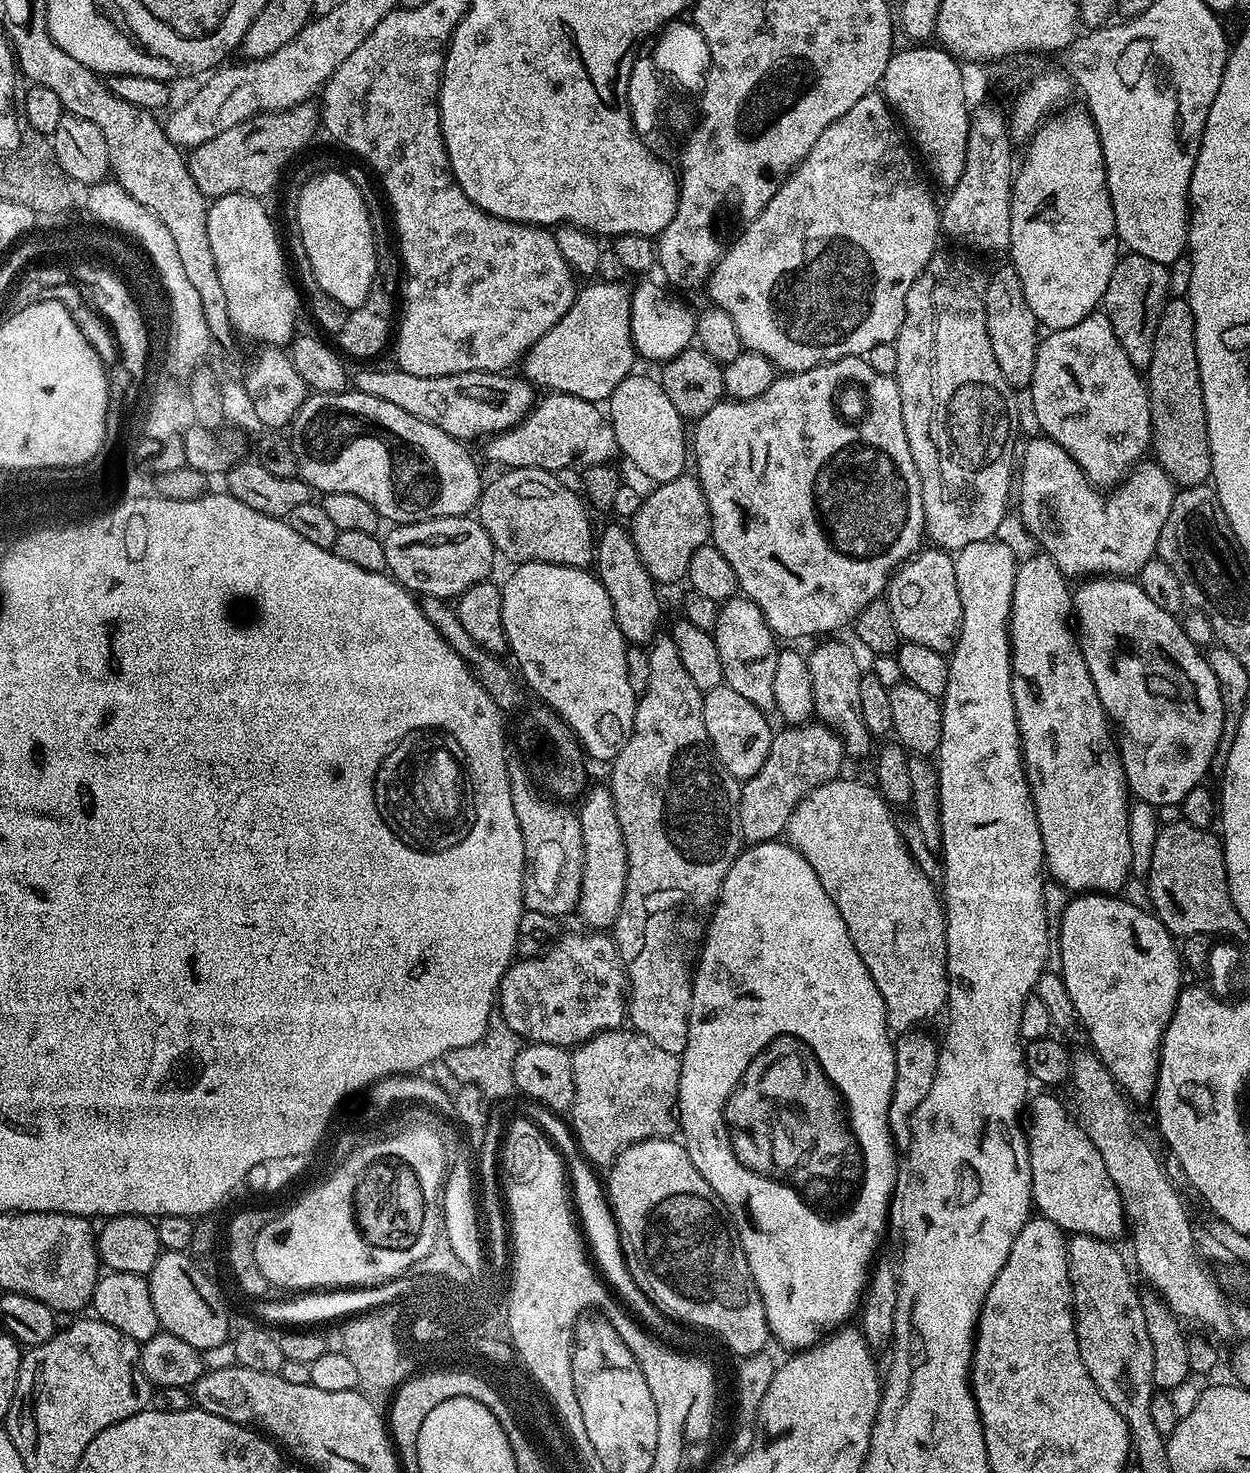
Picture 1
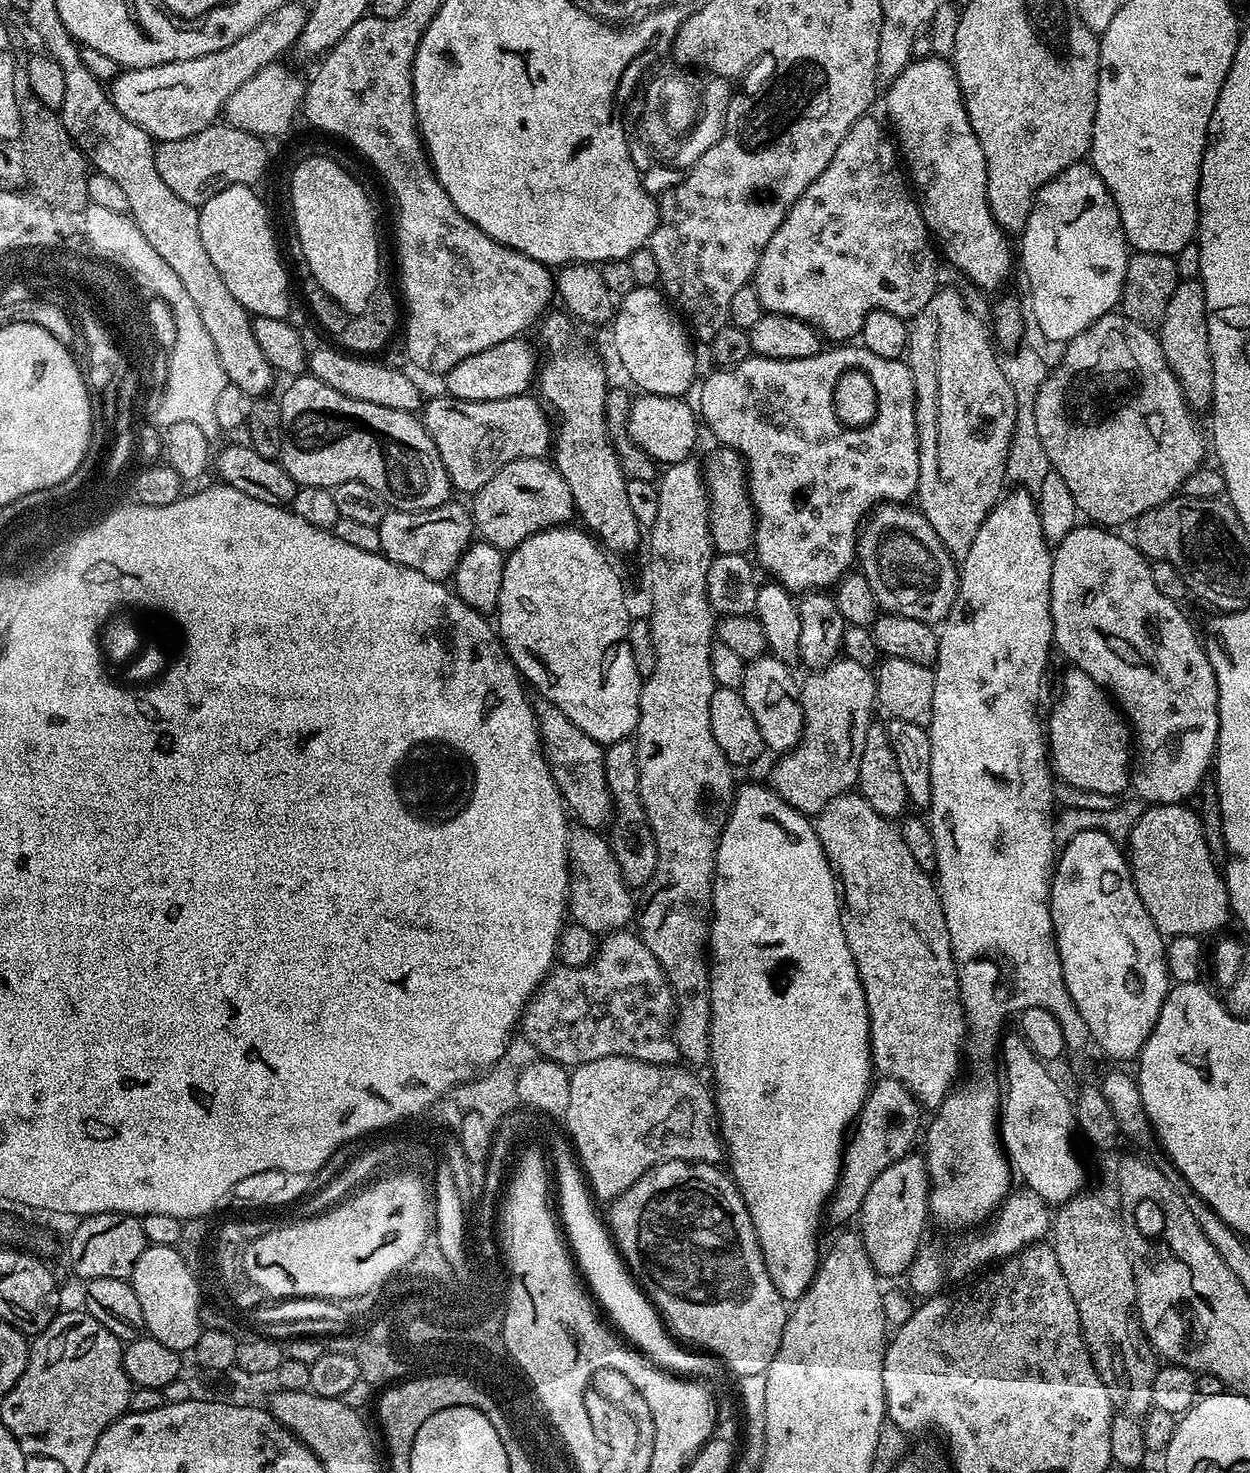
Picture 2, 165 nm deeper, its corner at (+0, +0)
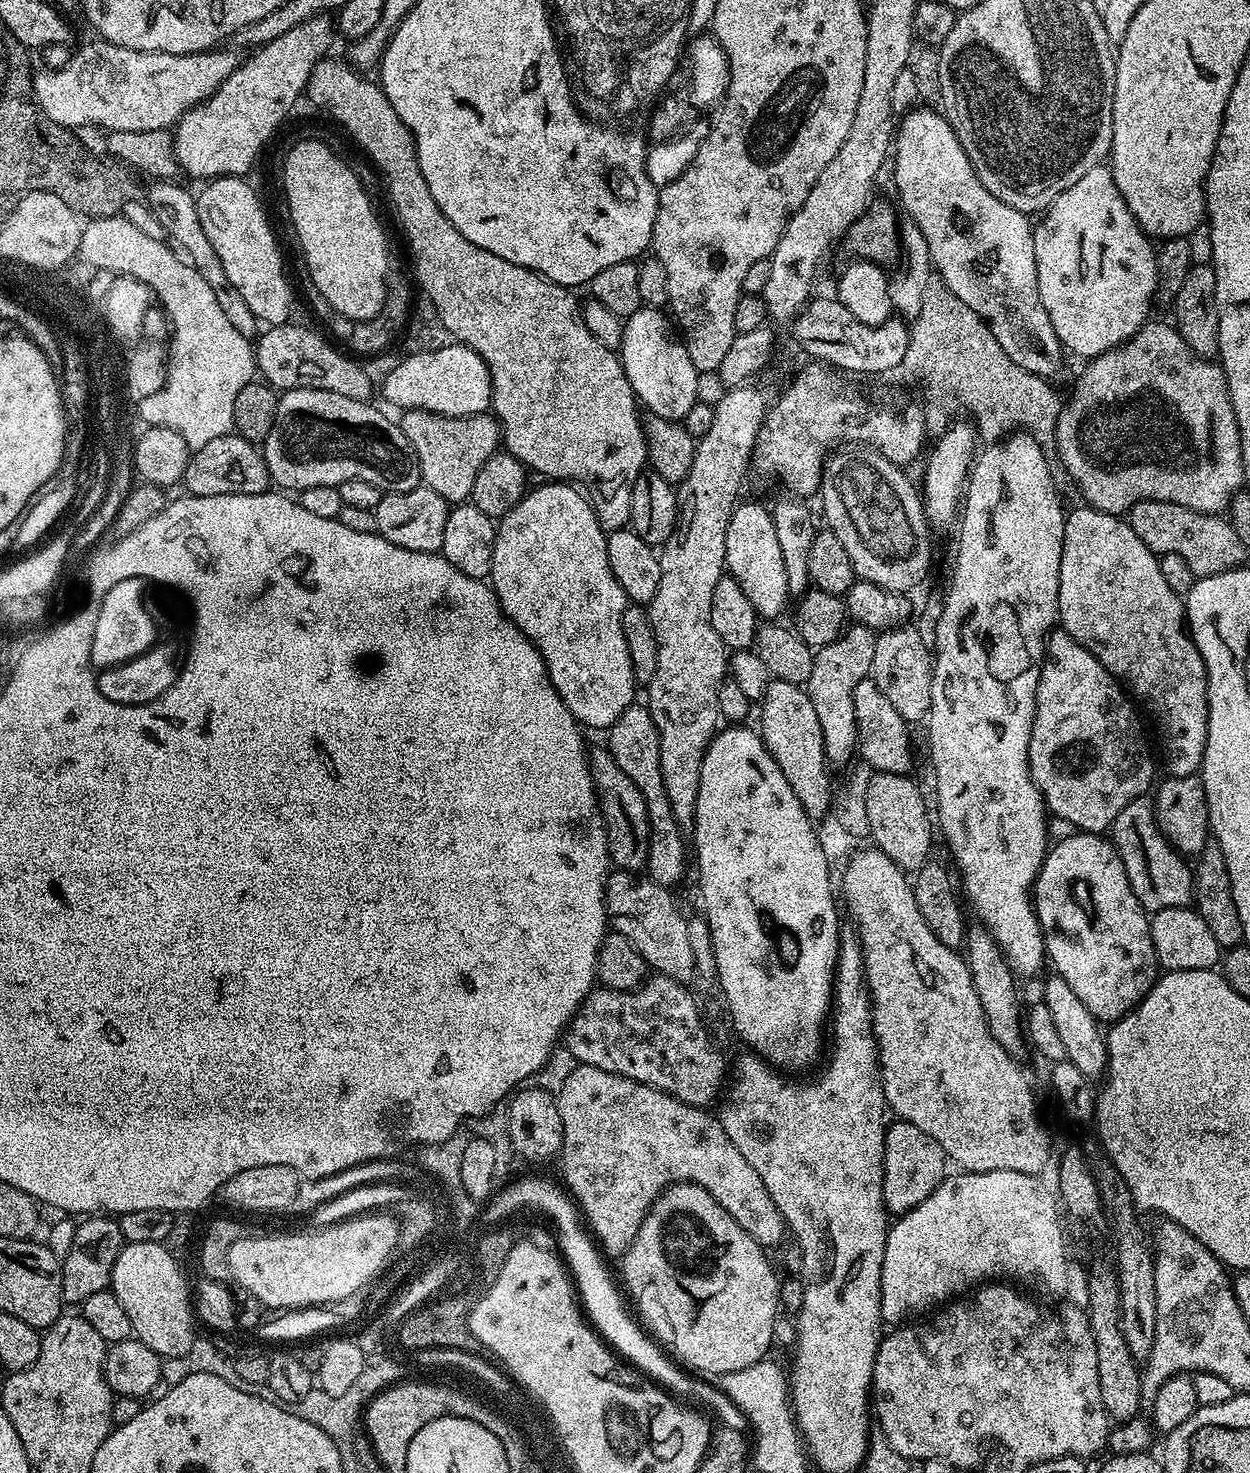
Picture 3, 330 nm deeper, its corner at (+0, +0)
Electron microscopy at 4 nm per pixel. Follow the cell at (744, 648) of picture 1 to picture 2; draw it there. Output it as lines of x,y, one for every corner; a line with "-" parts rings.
765,654
756,660
749,660
744,666
742,686
739,688
758,730
762,733
762,742
769,753
789,752
802,738
804,733
804,715
800,705
800,684
792,677
793,669
783,664
777,656

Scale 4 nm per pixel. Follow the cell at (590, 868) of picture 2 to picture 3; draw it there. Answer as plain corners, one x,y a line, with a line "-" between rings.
613,871
604,886
604,905
608,911
611,931
622,934
622,938
626,938
630,946
634,946
634,950
642,954
653,973
669,976
685,986
692,986
692,983
700,984
708,979
711,981
716,970
716,959
712,957
712,939
708,933
708,925
699,919
691,920
672,894
669,889
648,879
647,875

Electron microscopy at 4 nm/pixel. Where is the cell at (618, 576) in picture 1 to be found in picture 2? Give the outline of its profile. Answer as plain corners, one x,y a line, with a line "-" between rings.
549,311
538,324
540,340
544,343
545,350
548,351
545,356
543,353
542,363
538,368
538,388
540,384
538,396
551,409
554,416
554,411
556,411
555,419
558,421
554,428
554,463
562,474
566,486
570,486
570,494
576,503
576,512
584,519
583,527
589,533
595,534
599,543
609,553
632,552
639,544
641,547
642,526
634,518
634,510
630,510
630,501
626,495
628,480
619,464
615,447
611,444
610,434
607,432
604,407
610,380
604,373
603,362
580,341
580,336
576,333
577,325
572,317
568,315
567,311
559,311

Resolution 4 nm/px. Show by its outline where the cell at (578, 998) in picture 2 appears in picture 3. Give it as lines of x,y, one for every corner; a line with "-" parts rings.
659,974
649,975
632,992
593,987
564,1033
563,1047
568,1048
581,1064
598,1066
598,1070
630,1078
639,1084
649,1084
687,1104
708,1106
716,1095
716,1099
721,1095
725,1087
726,1068
724,1072
724,1060
715,1042
708,1037
704,1020
700,1017
700,1008
688,992
691,991
685,985

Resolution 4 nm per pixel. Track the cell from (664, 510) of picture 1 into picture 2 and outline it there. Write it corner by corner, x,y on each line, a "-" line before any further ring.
717,447
717,452
702,460
704,484
708,487
708,525
712,535
712,546
717,553
727,548
737,548
747,553
756,539
756,511
748,496
748,474
744,458
733,448

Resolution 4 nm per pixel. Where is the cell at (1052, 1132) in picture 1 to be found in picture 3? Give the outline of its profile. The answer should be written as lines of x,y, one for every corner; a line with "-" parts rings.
969,927
966,932
966,959
968,969
972,975
972,985
974,986
974,994
978,994
978,1002
982,1006
982,1010
986,1014
986,1022
990,1026
990,1034
994,1034
994,1038
1002,1045
1002,1047
1014,1058
1020,1058
1026,1049
1026,1024
1022,1019
1022,1008
1020,1012
1020,1000
1016,997
1017,977
1014,975
1012,967
1004,960
1004,956
1000,953
999,946
992,941
991,936
984,931
983,927

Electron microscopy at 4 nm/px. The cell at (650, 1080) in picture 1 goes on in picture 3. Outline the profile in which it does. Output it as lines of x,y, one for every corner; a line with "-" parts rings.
577,1063
574,1074
570,1074
570,1078
566,1078
566,1086
558,1089
556,1105
558,1106
558,1114
562,1118
562,1134
564,1135
564,1141
560,1147
558,1157
560,1172
564,1175
564,1180
562,1179
563,1187
578,1205
591,1235
595,1237
599,1247
608,1256
610,1254
616,1256
615,1258
623,1257
624,1252
634,1242
634,1238
642,1226
642,1218
646,1218
648,1207
660,1197
660,1193
664,1189
671,1186
671,1184
679,1184
681,1182
697,1184
705,1188
720,1203
722,1210
726,1210
726,1214
730,1214
730,1218
734,1218
734,1222
738,1222
738,1226
742,1226
742,1230
746,1230
746,1234
753,1236
761,1246
775,1246
785,1239
786,1225
784,1223
784,1215
780,1213
778,1206
774,1206
766,1186
762,1186
762,1178
758,1178
754,1166
750,1166
750,1162
746,1162
746,1158
742,1158
742,1154
738,1154
738,1146
734,1146
734,1142
730,1142
730,1138
726,1138
726,1130
722,1130
719,1119
713,1113
711,1116
708,1110
703,1107
682,1102
678,1098
674,1098
649,1084
639,1084
630,1078
622,1078
618,1074
610,1074
606,1070
598,1070
598,1066
581,1063

